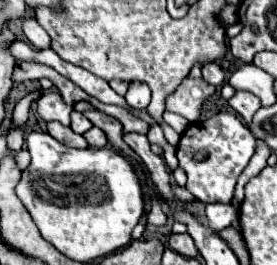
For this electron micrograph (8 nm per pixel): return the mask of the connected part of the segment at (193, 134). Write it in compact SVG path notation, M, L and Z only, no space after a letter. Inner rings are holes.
M218 113L202 123L190 125L180 137L180 143L176 145L176 157L180 161L180 167L188 175L186 189L202 203L230 203L236 179L244 171L254 153L256 153L256 139L250 135L246 125L232 113ZM198 149L206 149L210 155L202 163L192 159Z

